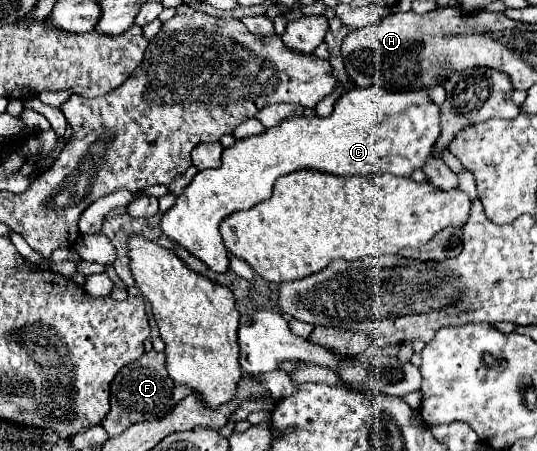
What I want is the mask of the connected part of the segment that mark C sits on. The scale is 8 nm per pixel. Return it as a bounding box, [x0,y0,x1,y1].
[159,87,441,273]

